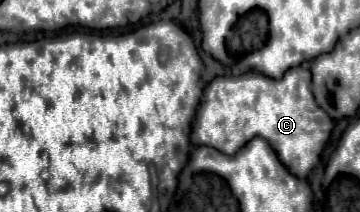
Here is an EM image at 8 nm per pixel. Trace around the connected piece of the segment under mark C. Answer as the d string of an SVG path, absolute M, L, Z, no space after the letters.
M300 65L288 69L280 79L252 71L238 77L216 77L204 89L190 139L194 145L212 145L220 153L236 153L252 137L262 137L292 175L306 179L318 163L332 127L332 119L312 97L310 71Z

